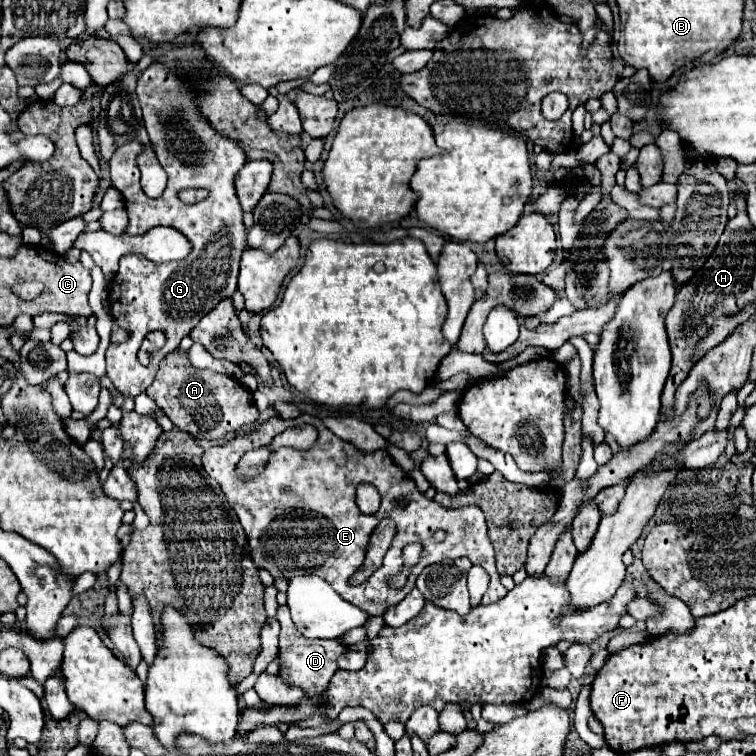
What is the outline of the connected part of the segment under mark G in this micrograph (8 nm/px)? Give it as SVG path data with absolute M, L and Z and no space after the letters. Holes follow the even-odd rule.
M153 62L137 80L137 98L141 102L149 140L159 164L169 174L167 188L159 198L149 198L139 184L135 158L141 144L125 144L115 150L109 160L113 188L123 194L125 210L129 214L127 234L143 234L153 226L173 226L193 244L189 258L179 262L153 264L143 256L125 256L119 262L119 270L111 280L107 298L117 324L129 332L129 340L107 348L107 376L123 396L135 398L145 392L159 370L159 362L179 348L181 338L187 336L219 300L231 298L237 292L239 260L247 248L247 228L235 194L235 176L247 162L247 156L239 142L221 136L197 110L195 100L203 94L199 88L203 82L207 80L191 80L177 70L169 70L163 62ZM189 188L205 188L209 196L197 204L185 204L179 198L179 192ZM153 330L161 330L167 336L167 344L153 356L149 366L141 366L137 350L145 334Z

